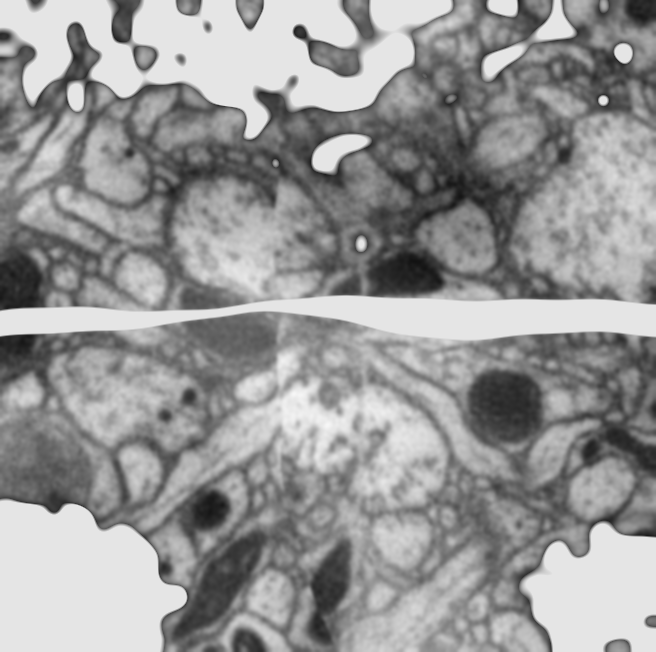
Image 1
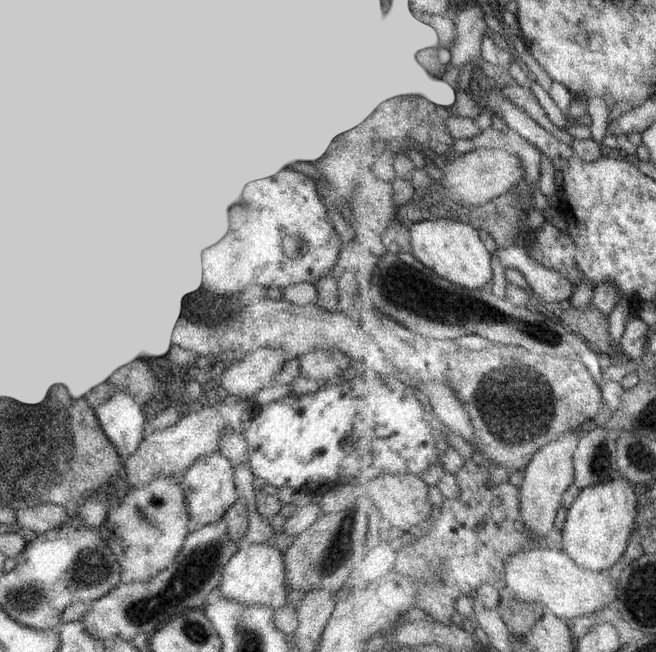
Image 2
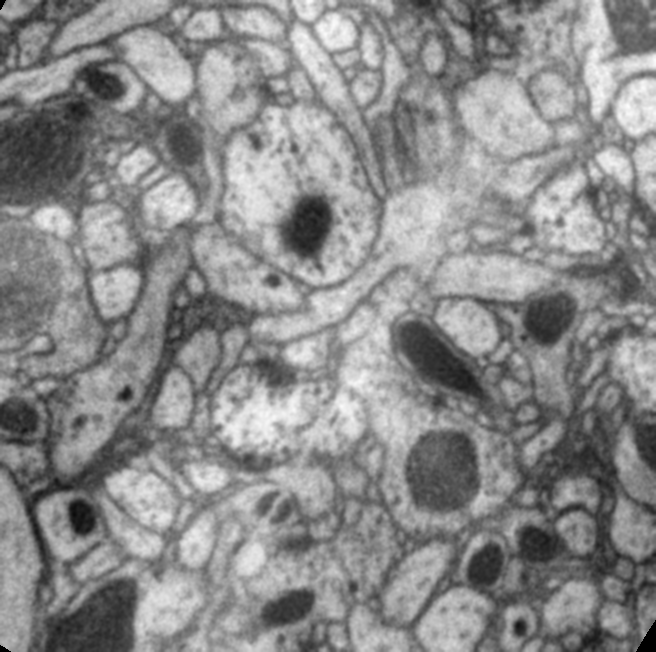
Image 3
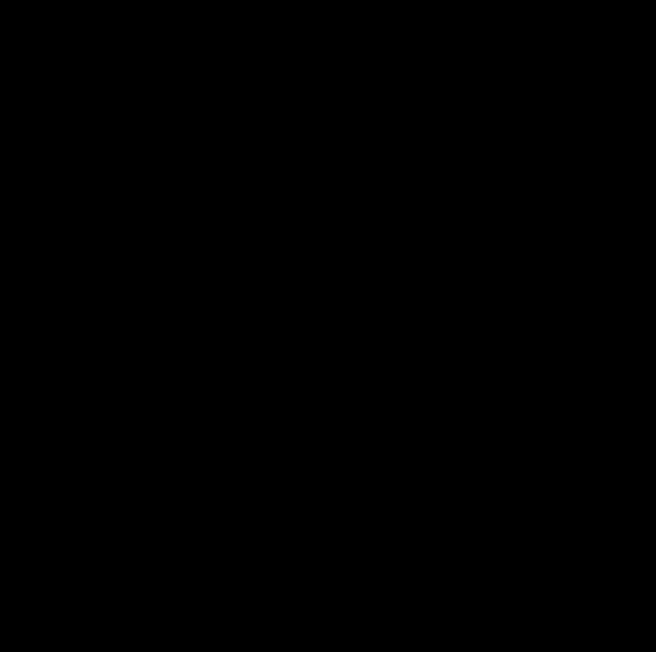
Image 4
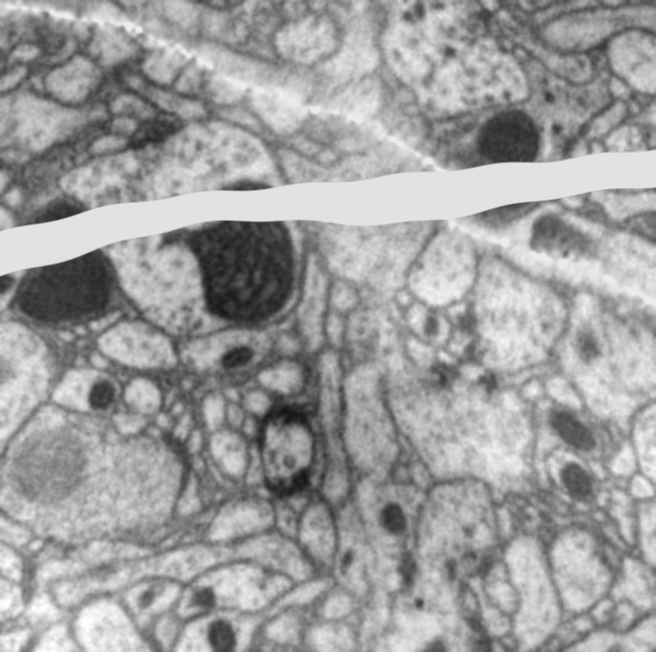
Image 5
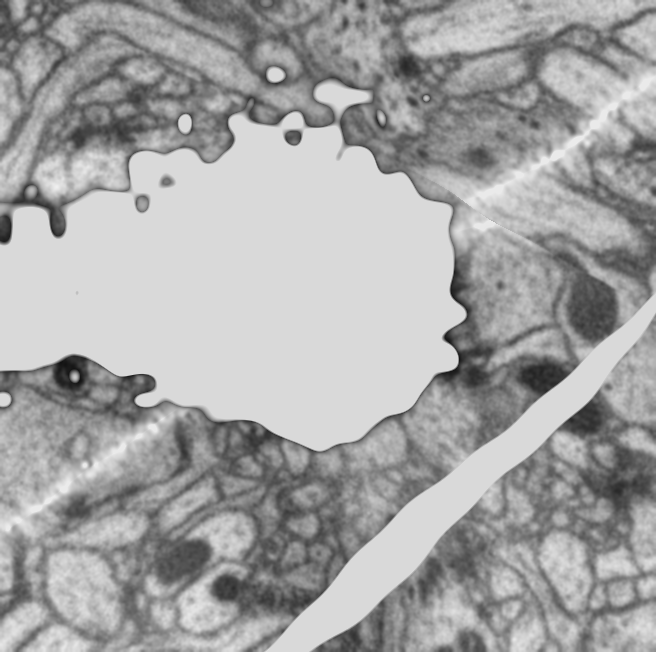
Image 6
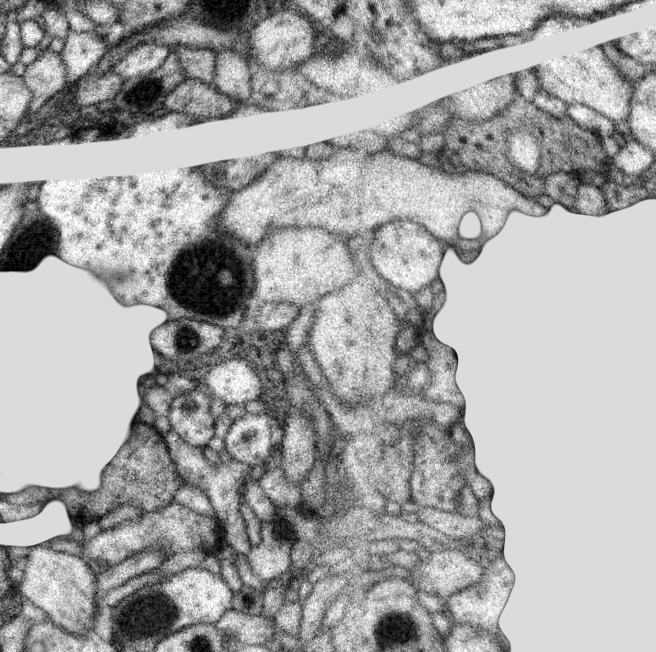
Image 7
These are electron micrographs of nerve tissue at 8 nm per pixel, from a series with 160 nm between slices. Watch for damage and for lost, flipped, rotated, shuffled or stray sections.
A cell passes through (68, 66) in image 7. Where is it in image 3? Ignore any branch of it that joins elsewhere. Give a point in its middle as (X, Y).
(306, 6)

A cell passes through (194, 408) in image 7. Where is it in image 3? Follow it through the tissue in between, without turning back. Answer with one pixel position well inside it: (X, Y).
(171, 410)

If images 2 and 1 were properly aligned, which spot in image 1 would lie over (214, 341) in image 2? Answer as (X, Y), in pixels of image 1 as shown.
(226, 356)

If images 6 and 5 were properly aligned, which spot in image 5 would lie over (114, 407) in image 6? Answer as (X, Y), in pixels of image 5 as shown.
(147, 423)

